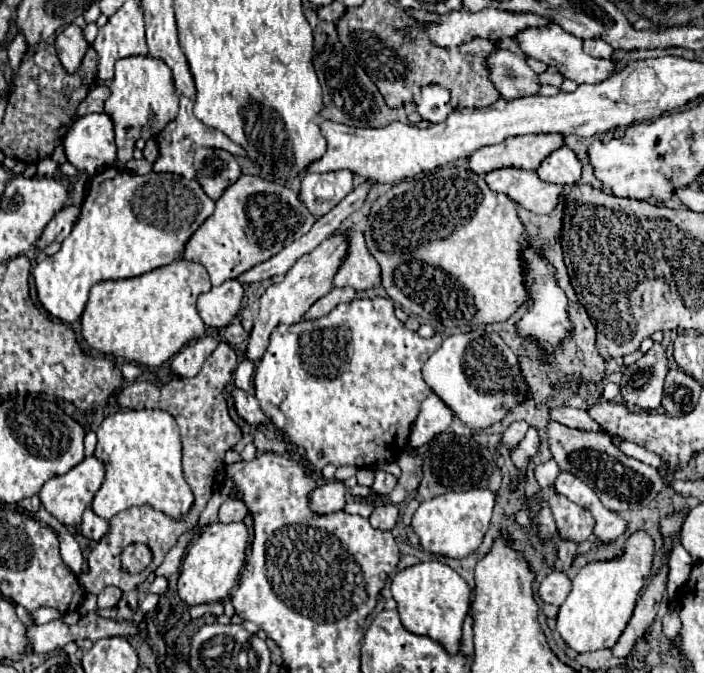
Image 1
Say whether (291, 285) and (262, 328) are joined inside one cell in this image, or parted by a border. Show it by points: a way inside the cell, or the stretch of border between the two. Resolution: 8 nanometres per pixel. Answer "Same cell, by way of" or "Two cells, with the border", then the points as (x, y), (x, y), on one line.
Same cell, by way of (265, 328)

